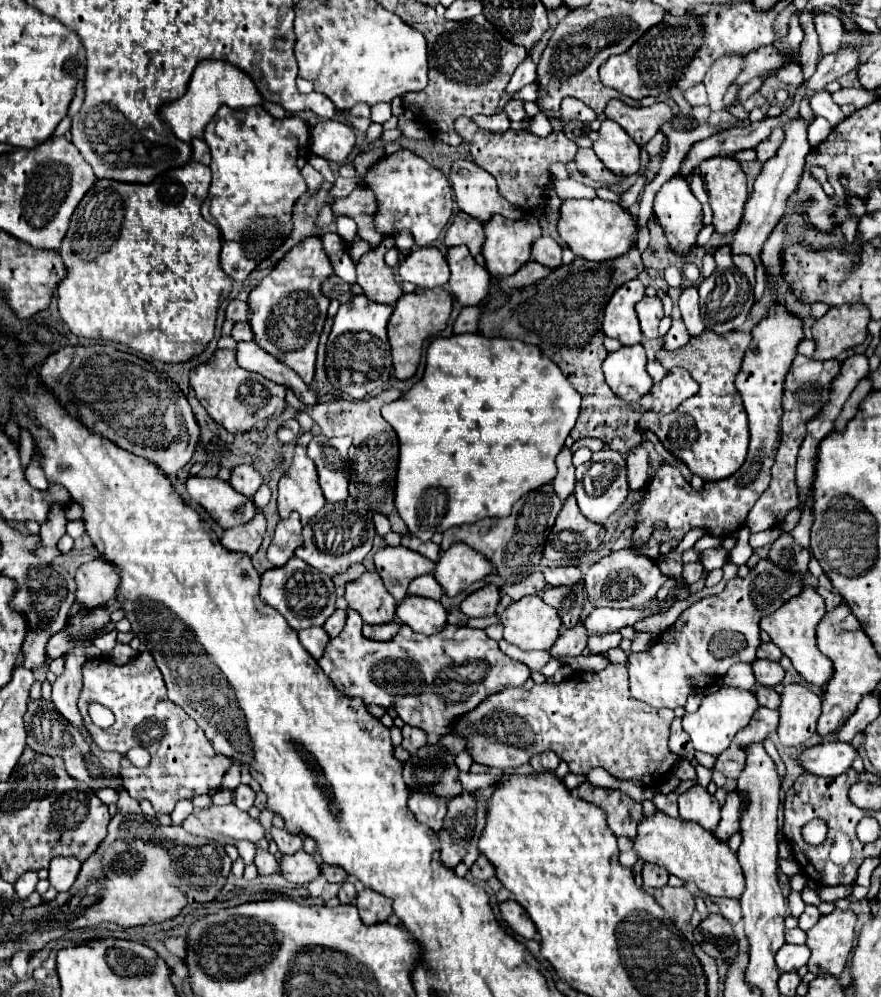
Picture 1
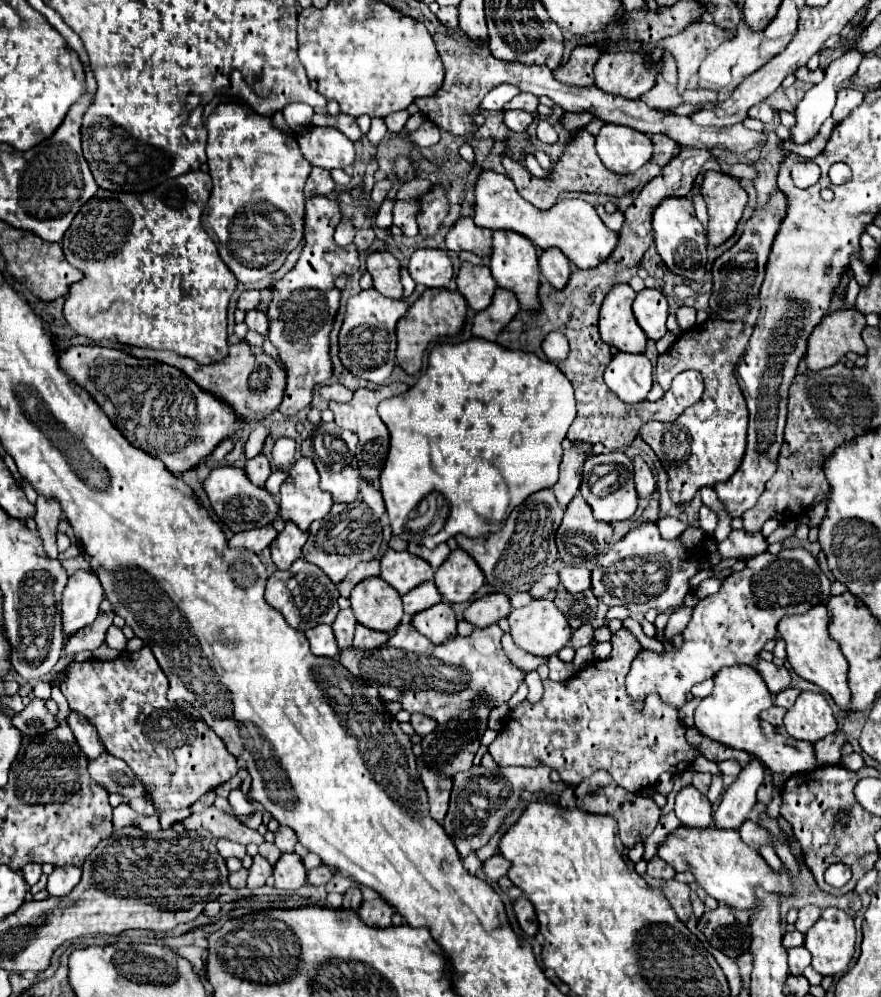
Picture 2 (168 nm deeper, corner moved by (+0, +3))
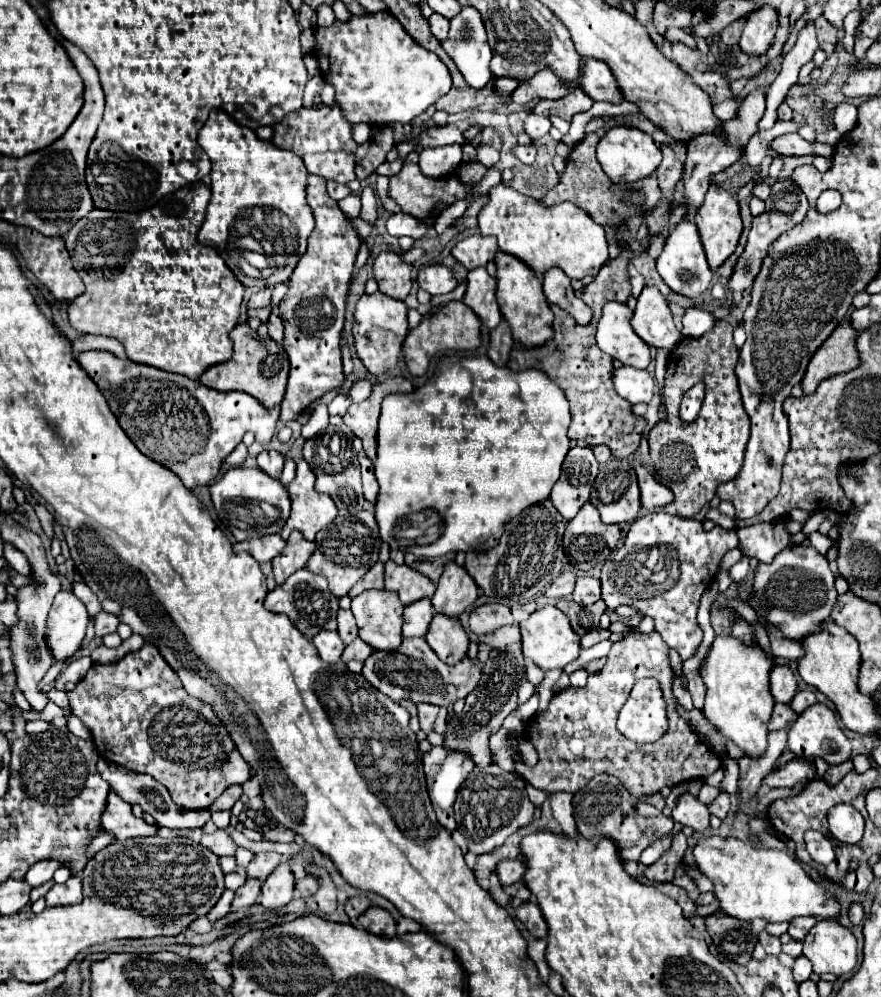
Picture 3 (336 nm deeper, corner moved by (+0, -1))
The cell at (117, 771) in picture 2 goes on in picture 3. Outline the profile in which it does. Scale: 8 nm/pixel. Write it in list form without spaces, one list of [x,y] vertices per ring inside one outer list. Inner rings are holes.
[[[104,759],[98,761],[98,773],[102,775],[102,779],[110,785],[112,791],[116,791],[124,801],[128,803],[138,803],[146,813],[150,813],[158,825],[162,827],[168,827],[168,829],[202,829],[208,819],[210,819],[210,811],[186,811],[186,809],[180,809],[168,789],[164,789],[164,785],[160,785],[156,779],[148,777],[148,775],[142,775],[142,773],[132,773],[116,763],[108,763]]]

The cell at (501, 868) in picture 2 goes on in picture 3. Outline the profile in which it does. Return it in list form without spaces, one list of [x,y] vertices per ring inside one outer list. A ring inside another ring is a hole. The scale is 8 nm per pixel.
[[[518,859],[518,861],[502,861],[502,863],[498,865],[496,873],[498,873],[502,885],[512,885],[512,883],[516,883],[516,881],[520,881],[520,879],[524,877],[526,865],[524,865],[524,861],[520,861],[520,859]]]

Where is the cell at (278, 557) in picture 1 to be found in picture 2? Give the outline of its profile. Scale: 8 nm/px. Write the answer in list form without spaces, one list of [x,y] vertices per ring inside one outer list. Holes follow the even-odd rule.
[[[288,521],[284,531],[278,533],[276,541],[272,541],[270,545],[274,565],[278,569],[288,569],[302,555],[302,545],[306,543],[306,539],[308,539],[308,533],[302,529],[296,529],[296,525]]]

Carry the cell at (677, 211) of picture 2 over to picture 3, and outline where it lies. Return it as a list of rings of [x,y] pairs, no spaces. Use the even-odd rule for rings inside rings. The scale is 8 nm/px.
[[[680,221],[676,225],[676,229],[672,229],[672,233],[666,237],[666,245],[656,261],[656,267],[658,267],[658,273],[660,277],[664,279],[664,283],[684,295],[684,297],[690,297],[690,299],[696,299],[700,297],[712,283],[712,271],[708,267],[708,261],[706,261],[706,255],[704,255],[704,249],[700,245],[700,237],[698,237],[698,229],[692,221]]]

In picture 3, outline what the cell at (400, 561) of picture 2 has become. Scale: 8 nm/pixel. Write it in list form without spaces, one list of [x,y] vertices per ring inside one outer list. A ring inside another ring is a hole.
[[[386,563],[386,589],[398,593],[402,605],[410,605],[418,599],[430,599],[434,595],[434,583],[408,565]]]

